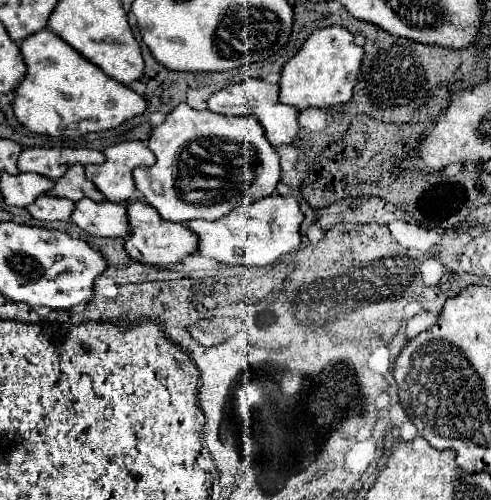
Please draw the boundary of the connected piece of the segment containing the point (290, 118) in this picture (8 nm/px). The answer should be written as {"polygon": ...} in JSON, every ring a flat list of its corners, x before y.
{"polygon":[[244,79,240,83,226,85,224,89,216,91,208,99,208,109,212,113,220,113,220,115,254,115,260,121,260,125,264,127,266,137,274,147,290,145,292,141,298,139,298,133,300,133,300,125,298,125,300,111,296,107,288,107,288,105,280,103,278,93,280,93,280,87,272,85,264,79]]}

